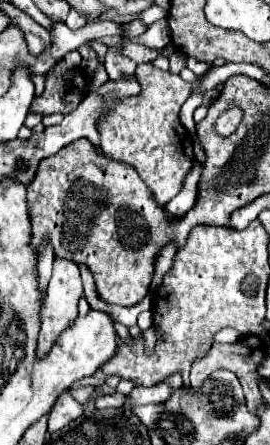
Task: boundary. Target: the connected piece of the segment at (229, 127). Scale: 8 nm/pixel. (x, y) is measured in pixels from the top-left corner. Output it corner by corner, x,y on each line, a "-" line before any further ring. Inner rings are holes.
232,106
230,110
238,110
238,114
234,116
230,116
230,120
224,124
224,120
222,122
216,122
216,130
218,130
218,134
220,136
230,136
234,130
236,130
236,126
242,122
242,114
240,114
240,108
238,106

